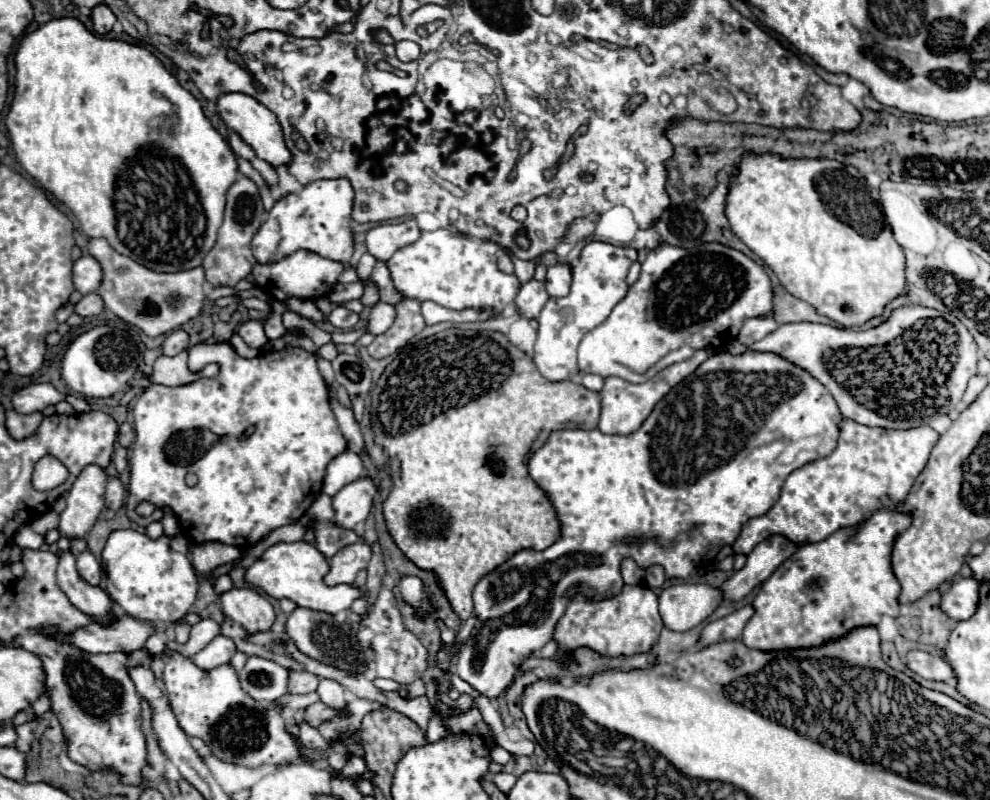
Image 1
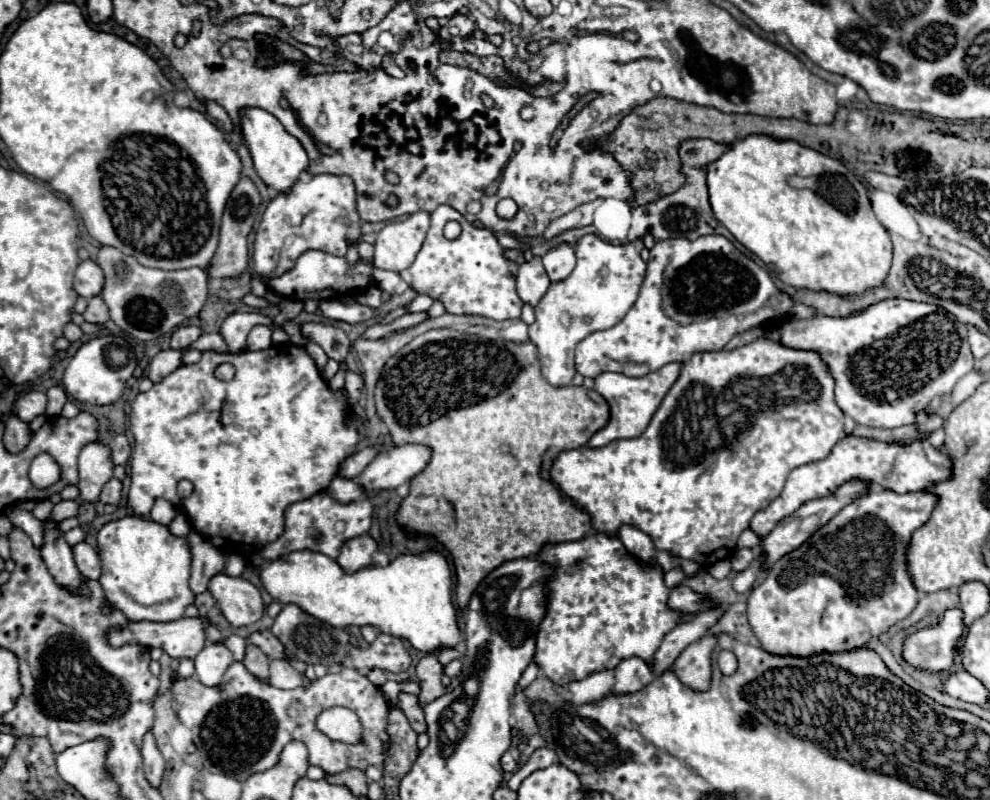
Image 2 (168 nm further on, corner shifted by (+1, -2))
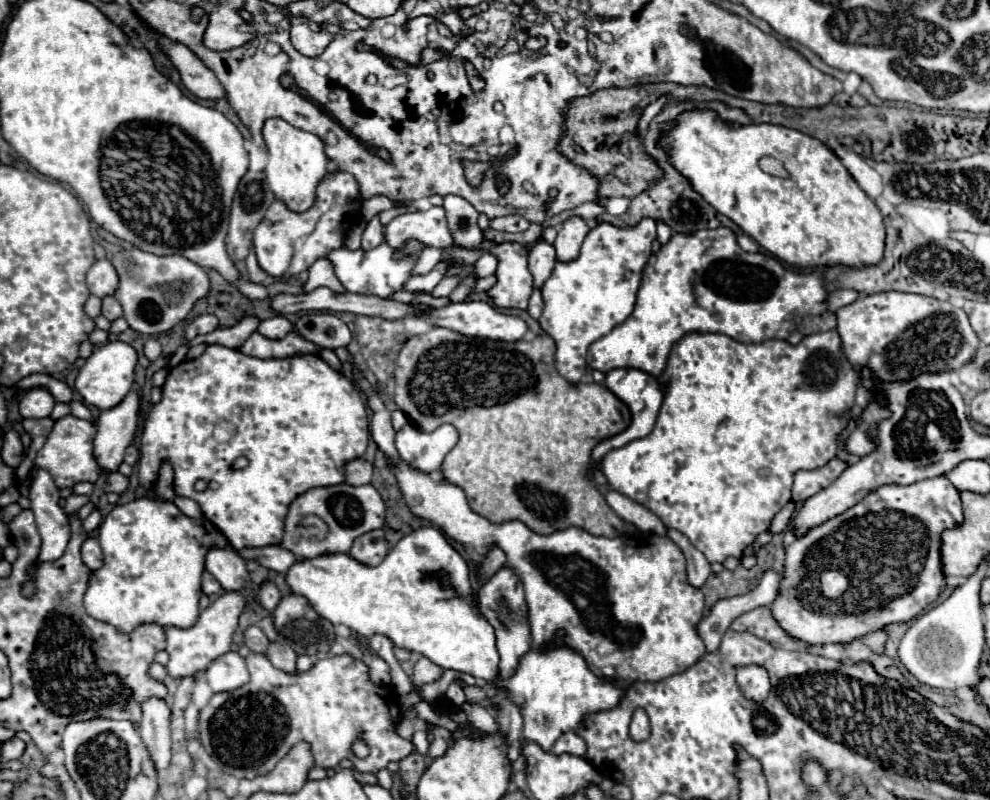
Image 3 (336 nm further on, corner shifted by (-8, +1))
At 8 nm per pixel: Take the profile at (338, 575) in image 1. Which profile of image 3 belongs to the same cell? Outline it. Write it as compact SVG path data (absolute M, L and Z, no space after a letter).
M372 530L356 538L348 554L366 566L378 566L378 562L382 562L382 558L388 554L384 530Z

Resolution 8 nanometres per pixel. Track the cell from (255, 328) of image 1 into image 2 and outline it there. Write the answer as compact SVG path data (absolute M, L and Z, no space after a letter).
M255 325L247 337L247 349L249 351L261 351L269 349L271 343L271 327L269 325Z

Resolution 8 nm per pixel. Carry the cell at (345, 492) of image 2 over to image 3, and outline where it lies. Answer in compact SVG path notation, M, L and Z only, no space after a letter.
M356 458L352 462L346 464L346 484L348 486L362 486L362 484L370 484L370 478L372 478L372 464L362 460L362 458Z

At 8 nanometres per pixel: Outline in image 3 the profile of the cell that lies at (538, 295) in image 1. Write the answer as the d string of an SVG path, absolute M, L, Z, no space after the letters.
M538 242L536 246L530 248L528 252L528 270L534 278L534 288L542 288L542 282L550 278L556 262L556 252L554 246L546 242Z

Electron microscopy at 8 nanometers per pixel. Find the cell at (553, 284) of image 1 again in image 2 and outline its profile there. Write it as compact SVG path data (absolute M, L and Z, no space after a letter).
M559 243L543 255L543 265L551 281L563 281L575 269L575 249L571 243Z

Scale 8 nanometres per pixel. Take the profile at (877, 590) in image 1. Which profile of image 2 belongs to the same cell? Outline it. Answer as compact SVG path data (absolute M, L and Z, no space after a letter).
M873 489L873 493L869 493L869 497L861 497L861 501L853 501L853 505L847 505L845 509L841 509L841 513L837 513L837 517L833 517L827 525L823 525L819 531L815 531L801 547L797 547L795 551L783 555L769 571L767 577L761 585L757 585L747 601L747 615L749 615L749 623L755 631L755 635L761 641L761 647L773 655L795 655L795 657L811 657L815 653L843 653L843 651L855 651L859 647L867 647L873 637L879 637L881 633L889 631L889 627L893 627L897 621L905 619L917 605L917 597L919 591L915 589L911 575L909 575L909 565L907 565L907 547L911 541L911 535L915 529L919 529L921 525L925 525L937 505L939 497L935 493L931 493L929 489L921 489L915 493L905 493L899 495L895 491L889 489Z

